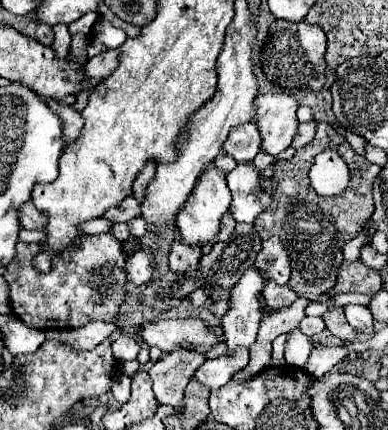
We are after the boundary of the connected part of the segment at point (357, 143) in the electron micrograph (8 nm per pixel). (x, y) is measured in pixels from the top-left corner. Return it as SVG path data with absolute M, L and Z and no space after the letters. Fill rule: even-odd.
M338 127L336 131L341 134L344 138L346 138L347 142L349 142L350 146L354 148L354 150L360 154L364 155L364 148L367 142L364 138L362 138L359 135L353 134L352 132L349 132L349 130L345 131L345 128Z

